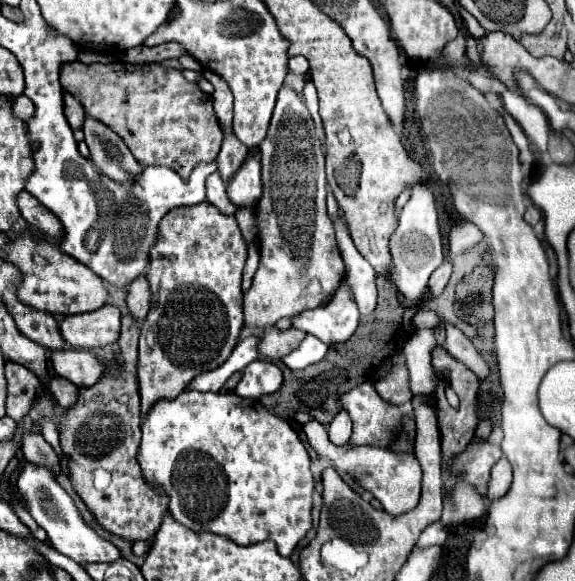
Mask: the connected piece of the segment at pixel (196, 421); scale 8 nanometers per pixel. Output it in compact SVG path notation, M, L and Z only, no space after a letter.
M181 392L177 398L173 400L159 400L151 412L147 414L145 422L143 422L143 438L141 438L141 446L139 446L139 464L143 468L143 478L147 484L151 484L151 488L155 488L157 494L165 494L169 496L169 514L181 522L183 526L195 530L195 532L211 532L217 536L225 536L237 544L249 546L255 542L263 542L263 540L271 540L277 544L277 550L281 556L291 556L291 552L297 548L297 544L307 536L307 532L313 526L311 520L311 494L313 494L313 486L315 486L315 478L311 476L309 470L309 454L307 448L303 446L303 442L299 440L297 432L291 428L291 424L271 412L267 412L267 408L261 406L259 400L247 400L237 396L235 392Z

